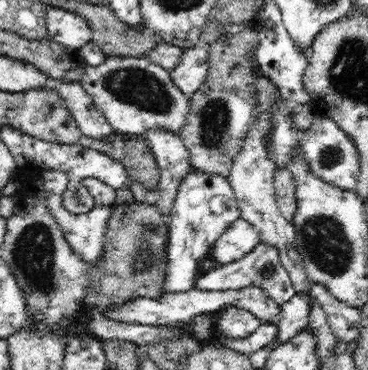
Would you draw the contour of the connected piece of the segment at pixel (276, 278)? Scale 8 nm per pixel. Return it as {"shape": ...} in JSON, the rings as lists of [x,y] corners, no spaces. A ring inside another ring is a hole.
{"shape":[[[260,241],[249,254],[246,254],[241,260],[217,267],[200,273],[195,280],[195,287],[199,290],[237,290],[245,287],[257,287],[268,294],[279,305],[287,302],[292,296],[295,296],[295,287],[289,277],[289,271],[285,269],[281,258],[279,258],[279,249],[271,243]]]}

